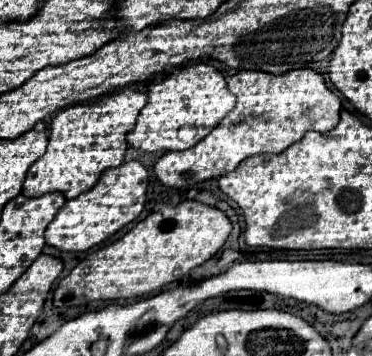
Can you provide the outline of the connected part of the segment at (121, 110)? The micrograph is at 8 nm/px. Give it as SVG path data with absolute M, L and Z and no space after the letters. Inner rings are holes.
M135 89L115 91L91 103L81 103L59 111L51 123L49 145L45 155L41 155L27 171L23 183L23 195L39 197L51 191L61 191L65 199L75 199L89 191L101 177L105 169L123 163L127 153L127 133L135 127L139 111L145 107L147 95Z

